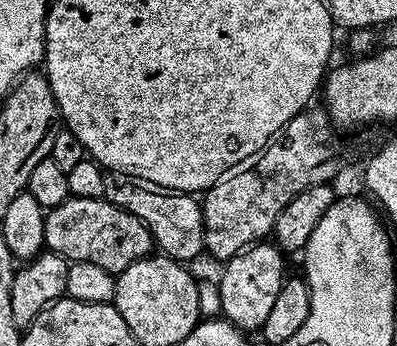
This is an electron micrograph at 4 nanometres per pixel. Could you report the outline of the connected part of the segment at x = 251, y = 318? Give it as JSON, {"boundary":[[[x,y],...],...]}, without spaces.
{"boundary":[[[256,243],[250,249],[238,253],[232,261],[226,262],[222,266],[223,274],[219,277],[219,305],[223,308],[222,316],[241,330],[262,330],[269,310],[277,299],[277,291],[281,291],[285,280],[283,260],[284,254],[274,244]]]}

